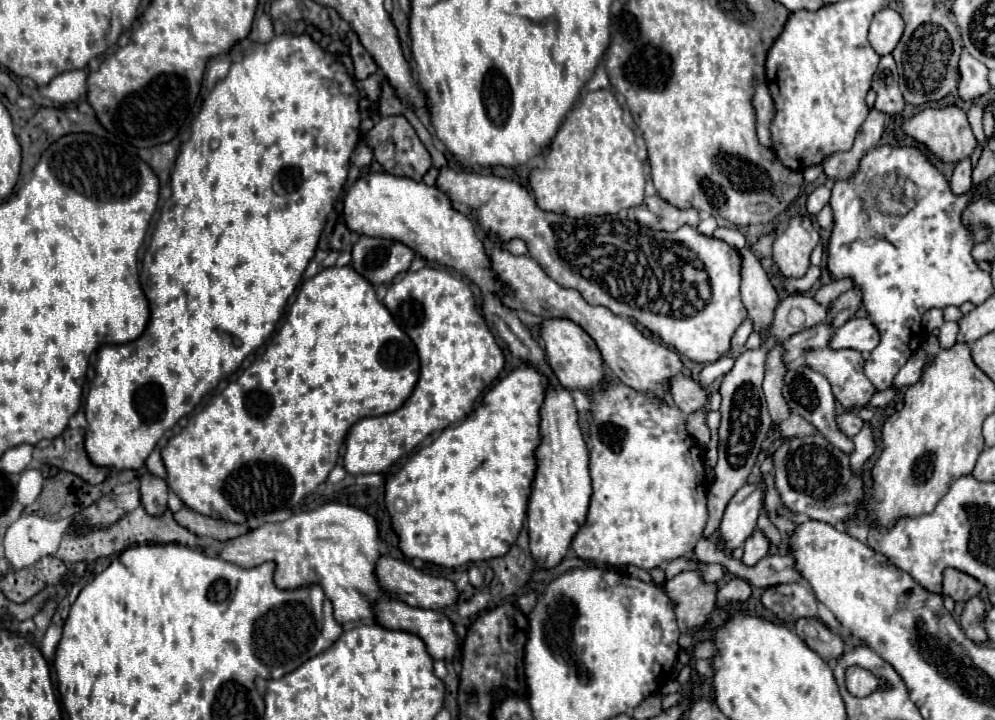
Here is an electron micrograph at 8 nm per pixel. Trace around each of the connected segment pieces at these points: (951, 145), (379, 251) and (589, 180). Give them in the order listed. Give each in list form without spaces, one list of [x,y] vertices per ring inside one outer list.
[[[956,105],[942,107],[942,109],[928,107],[928,109],[920,111],[918,115],[914,115],[912,119],[908,119],[904,123],[904,133],[914,137],[916,141],[924,143],[942,161],[960,161],[964,157],[970,157],[976,147],[976,137],[970,129],[966,113]]]
[[[360,237],[352,249],[352,267],[372,285],[390,285],[396,275],[408,271],[414,251],[390,239]]]
[[[602,89],[584,93],[550,141],[544,155],[544,167],[528,173],[528,183],[538,207],[568,217],[590,217],[612,215],[620,209],[640,205],[646,179],[636,151],[634,133],[624,125],[622,109],[612,91]]]

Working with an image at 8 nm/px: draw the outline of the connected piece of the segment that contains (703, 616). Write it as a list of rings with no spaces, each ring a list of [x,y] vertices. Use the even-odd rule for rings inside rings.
[[[690,569],[666,581],[664,591],[674,605],[680,631],[692,631],[694,627],[708,623],[714,609],[718,583],[708,583],[702,579],[698,569]]]

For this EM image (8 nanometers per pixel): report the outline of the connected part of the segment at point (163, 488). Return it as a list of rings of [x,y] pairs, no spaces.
[[[144,473],[140,477],[140,501],[144,503],[146,511],[150,515],[162,515],[168,509],[166,499],[168,499],[166,481],[152,473]]]

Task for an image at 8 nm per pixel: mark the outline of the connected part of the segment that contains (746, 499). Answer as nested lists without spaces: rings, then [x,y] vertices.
[[[746,483],[730,499],[720,523],[720,531],[724,535],[728,551],[740,547],[756,529],[762,499],[764,499],[764,483]]]

